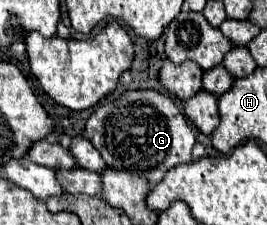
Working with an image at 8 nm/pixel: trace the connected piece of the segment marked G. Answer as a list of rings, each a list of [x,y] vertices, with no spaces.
[[[129,90],[121,98],[105,102],[87,120],[85,138],[101,152],[101,156],[109,168],[135,172],[141,178],[149,180],[153,186],[157,186],[157,182],[161,182],[165,178],[167,170],[171,170],[173,166],[179,166],[181,162],[193,162],[191,150],[195,146],[195,132],[193,132],[189,120],[167,94],[157,92],[157,90]]]

